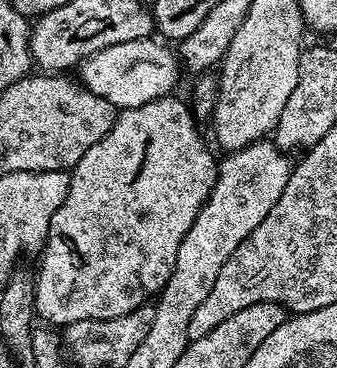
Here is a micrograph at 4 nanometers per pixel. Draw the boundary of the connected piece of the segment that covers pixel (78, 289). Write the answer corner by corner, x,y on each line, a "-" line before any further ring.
170,94
149,101
146,105
120,109
111,130
107,130
105,137
95,146
91,146
91,150
87,150
87,154
83,154
81,161
72,169
72,180
67,198
55,214
55,218
51,218
49,231
52,236
48,241
47,251
44,253
46,256
43,262
43,273
38,273
36,279
36,315
41,320
45,319
42,321
53,326
64,326
80,320
119,318
123,314
131,314
136,308
142,308
145,303
152,301
171,278
176,268
181,243
209,198
209,193
212,192
217,181
219,167
218,157
215,158
209,153
209,148
205,145
200,130
197,129
196,122
198,121
195,119
192,107
188,103
184,104
183,101
176,100
175,97
176,95

